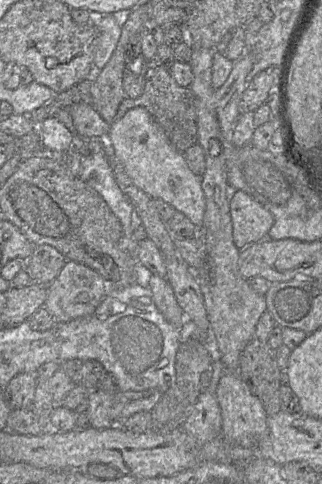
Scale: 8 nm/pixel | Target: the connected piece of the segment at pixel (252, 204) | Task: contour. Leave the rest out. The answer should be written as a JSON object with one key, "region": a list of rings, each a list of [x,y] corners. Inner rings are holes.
{"region":[[[242,190],[231,196],[230,214],[233,241],[239,249],[266,239],[274,223],[272,213]]]}

